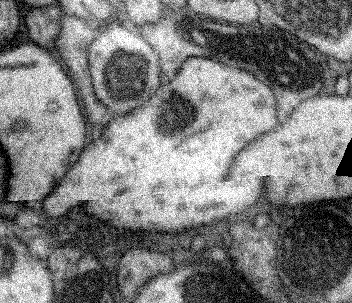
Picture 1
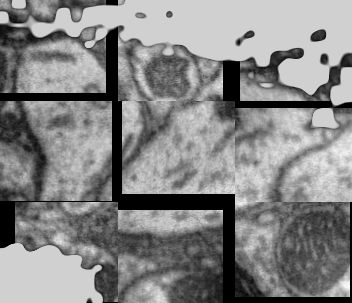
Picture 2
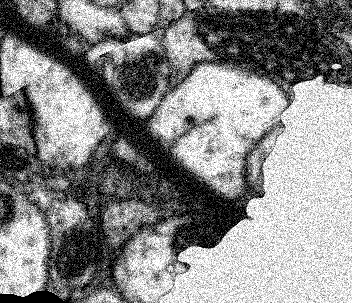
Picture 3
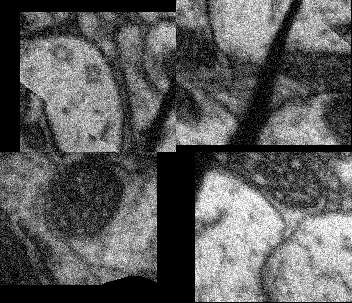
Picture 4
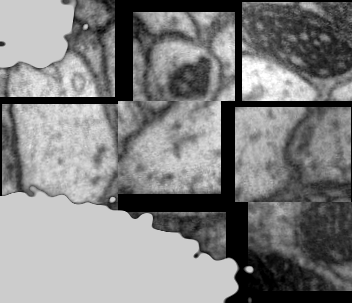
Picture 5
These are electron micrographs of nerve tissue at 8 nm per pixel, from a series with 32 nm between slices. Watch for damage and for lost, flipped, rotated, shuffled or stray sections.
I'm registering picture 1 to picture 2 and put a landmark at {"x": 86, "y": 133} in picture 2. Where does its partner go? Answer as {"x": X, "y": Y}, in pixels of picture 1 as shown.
{"x": 41, "y": 137}

